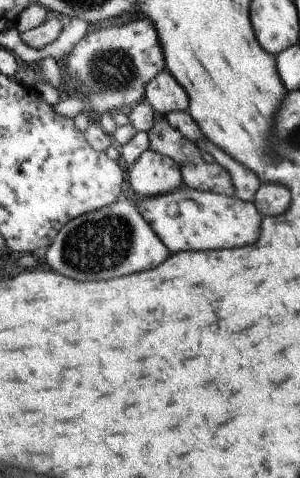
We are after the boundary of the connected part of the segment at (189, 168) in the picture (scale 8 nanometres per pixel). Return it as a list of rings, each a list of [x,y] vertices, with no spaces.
[[[156,117],[154,124],[146,131],[148,135],[148,148],[167,156],[176,163],[180,171],[181,183],[188,188],[201,191],[210,191],[228,196],[234,195],[234,185],[230,180],[228,171],[225,170],[217,161],[205,163],[201,158],[200,149],[193,143],[184,138],[176,129],[169,125],[164,117]]]

